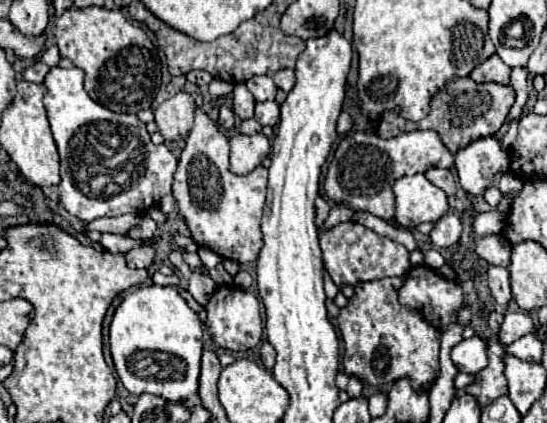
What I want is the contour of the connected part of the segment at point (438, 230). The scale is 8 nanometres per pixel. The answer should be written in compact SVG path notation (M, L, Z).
M448 212L436 222L436 228L430 232L430 240L436 248L450 248L458 244L460 234L462 234L460 216L454 212Z

